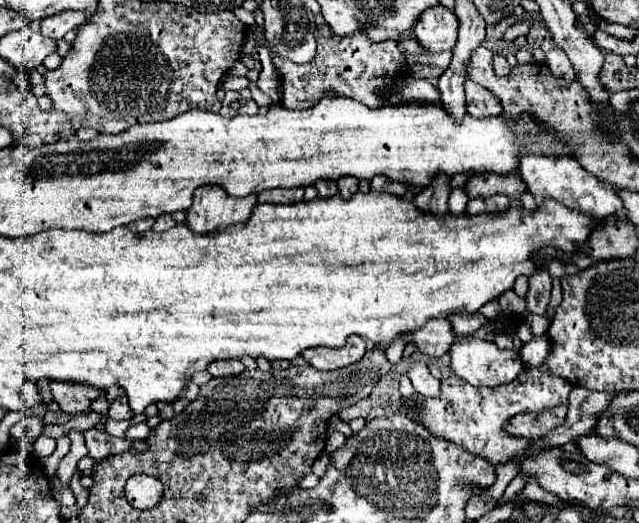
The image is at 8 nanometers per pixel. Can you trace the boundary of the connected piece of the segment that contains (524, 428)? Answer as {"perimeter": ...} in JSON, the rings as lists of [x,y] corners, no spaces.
{"perimeter":[[[560,405],[560,407],[544,411],[540,415],[520,413],[520,415],[512,417],[504,429],[508,429],[508,435],[512,435],[512,437],[526,437],[526,439],[536,441],[542,435],[546,435],[548,431],[562,425],[564,417],[566,417],[566,407]]]}

